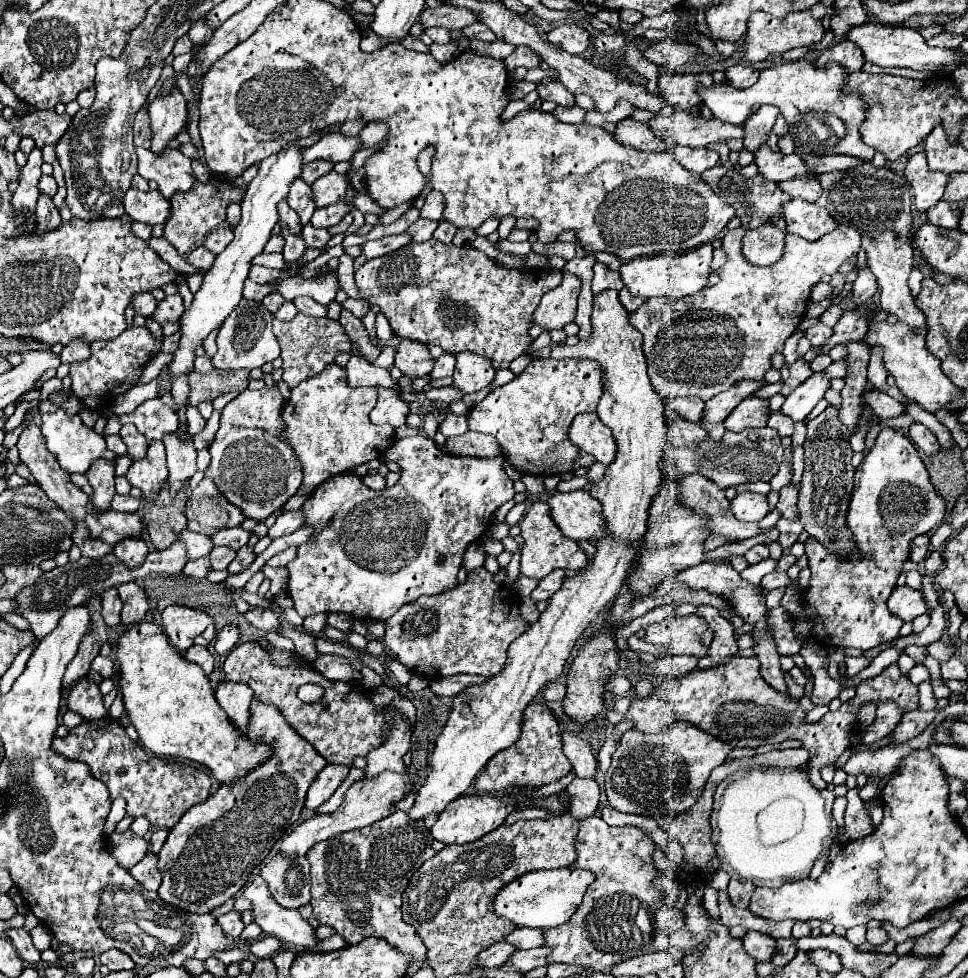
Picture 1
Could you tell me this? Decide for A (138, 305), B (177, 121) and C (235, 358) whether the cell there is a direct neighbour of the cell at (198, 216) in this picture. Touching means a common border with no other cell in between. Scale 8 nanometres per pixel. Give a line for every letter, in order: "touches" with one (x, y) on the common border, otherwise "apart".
A: apart
B: apart
C: apart

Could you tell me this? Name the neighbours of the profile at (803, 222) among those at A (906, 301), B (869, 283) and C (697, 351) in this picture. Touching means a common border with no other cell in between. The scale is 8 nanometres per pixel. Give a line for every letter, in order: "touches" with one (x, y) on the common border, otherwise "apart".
A: touches (827, 211)
B: apart
C: touches (811, 240)

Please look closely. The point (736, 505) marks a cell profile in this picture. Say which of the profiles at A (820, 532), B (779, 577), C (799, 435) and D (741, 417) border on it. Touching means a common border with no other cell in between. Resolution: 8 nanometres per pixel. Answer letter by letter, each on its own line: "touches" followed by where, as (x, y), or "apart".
A: apart
B: apart
C: apart
D: apart

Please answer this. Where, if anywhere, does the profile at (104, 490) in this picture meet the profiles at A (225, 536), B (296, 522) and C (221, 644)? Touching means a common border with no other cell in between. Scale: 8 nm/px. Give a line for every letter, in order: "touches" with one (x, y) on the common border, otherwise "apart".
A: apart
B: apart
C: apart

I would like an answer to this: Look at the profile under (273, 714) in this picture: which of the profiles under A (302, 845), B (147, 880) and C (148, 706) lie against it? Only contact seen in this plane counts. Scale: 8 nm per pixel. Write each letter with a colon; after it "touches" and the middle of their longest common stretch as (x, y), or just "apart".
A: touches (289, 829)
B: touches (159, 872)
C: touches (254, 766)

